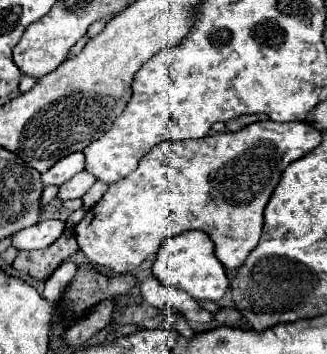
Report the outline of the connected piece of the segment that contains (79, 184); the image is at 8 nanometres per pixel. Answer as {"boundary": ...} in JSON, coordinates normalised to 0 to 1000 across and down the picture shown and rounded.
{"boundary":[[[245,483],[245,489],[232,489],[214,511],[202,511],[196,523],[183,523],[183,540],[177,540],[177,568],[183,573],[196,573],[196,568],[208,568],[208,562],[239,562],[239,556],[251,556],[287,517],[294,517],[300,506],[281,494],[281,489],[269,489],[269,483]]]}

